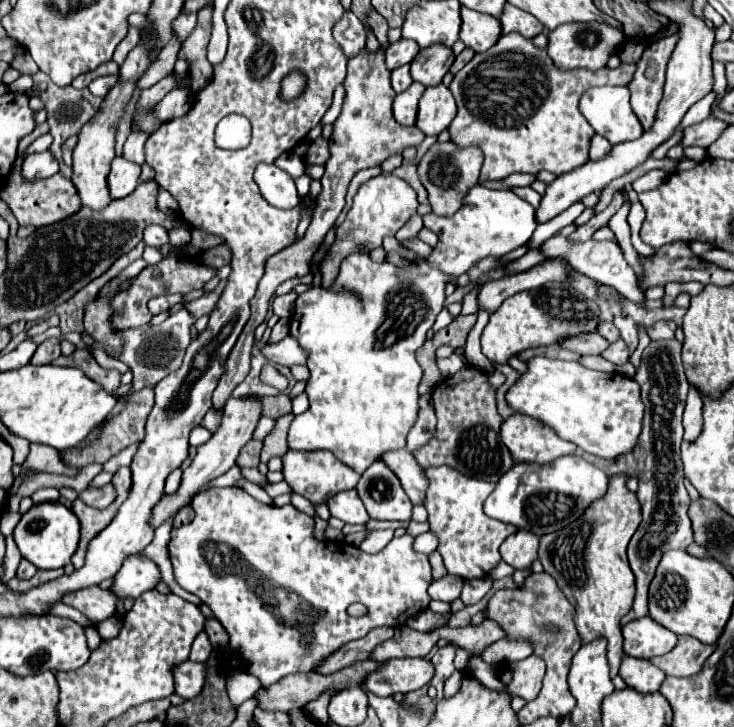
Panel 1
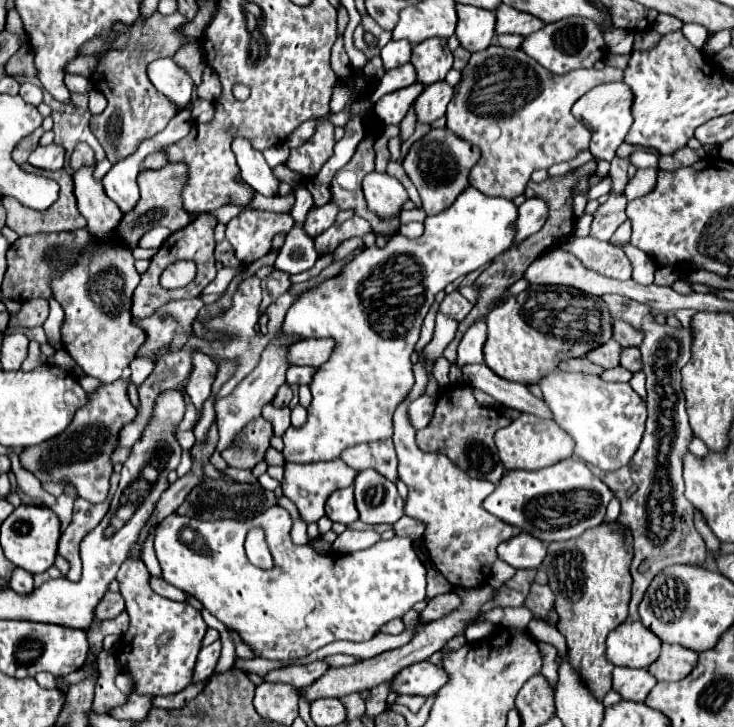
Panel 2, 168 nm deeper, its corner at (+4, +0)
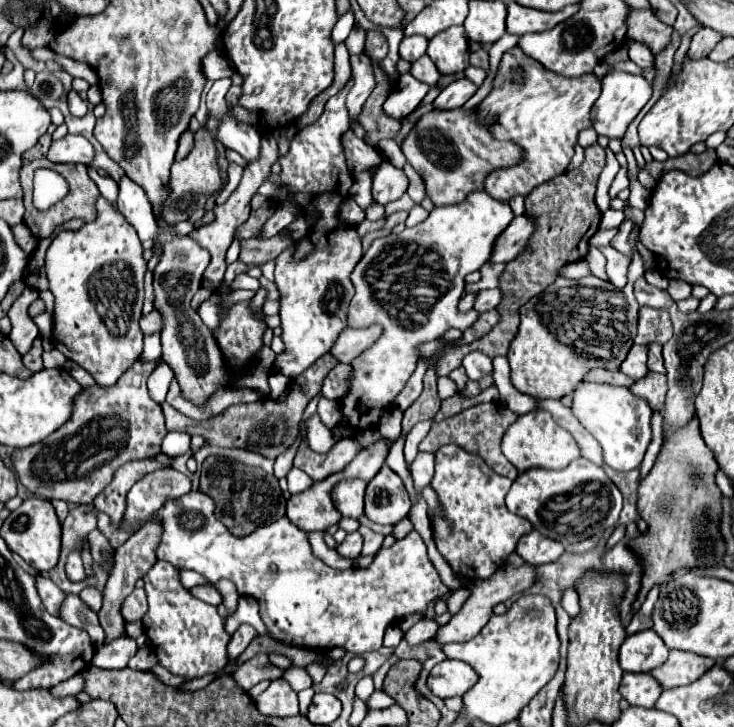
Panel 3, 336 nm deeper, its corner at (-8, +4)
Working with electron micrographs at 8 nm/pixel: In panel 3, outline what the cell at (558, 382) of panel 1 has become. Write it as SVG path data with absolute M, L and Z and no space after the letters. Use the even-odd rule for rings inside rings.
M580 383L574 391L572 413L578 421L596 437L604 451L604 461L616 471L638 469L644 453L652 441L652 411L648 403L630 393L626 387L598 385L598 383Z

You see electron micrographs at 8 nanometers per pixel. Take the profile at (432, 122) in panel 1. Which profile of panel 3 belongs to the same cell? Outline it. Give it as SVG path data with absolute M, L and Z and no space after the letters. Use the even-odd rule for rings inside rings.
M458 79L452 81L446 89L442 89L442 93L434 99L434 107L436 109L456 109L462 107L474 93L476 93L476 85L470 79Z

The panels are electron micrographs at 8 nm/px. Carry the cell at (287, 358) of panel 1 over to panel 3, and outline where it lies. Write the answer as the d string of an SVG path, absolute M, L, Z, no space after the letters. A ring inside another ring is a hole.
M372 325L368 329L348 329L348 331L342 331L342 335L338 337L338 341L330 349L330 353L340 363L352 363L352 359L356 359L356 355L364 353L376 339L380 339L382 331L384 329L380 325Z

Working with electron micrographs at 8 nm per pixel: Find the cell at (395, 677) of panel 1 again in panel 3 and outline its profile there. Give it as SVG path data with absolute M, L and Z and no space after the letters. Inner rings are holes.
M446 659L432 669L428 677L428 687L432 689L434 695L446 699L456 695L462 697L476 681L478 673L470 665L466 665L464 661Z

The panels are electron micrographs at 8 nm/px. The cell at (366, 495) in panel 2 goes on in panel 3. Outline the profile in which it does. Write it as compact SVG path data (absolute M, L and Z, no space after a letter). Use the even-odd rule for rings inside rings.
M386 465L368 483L364 503L364 515L380 525L396 525L410 511L410 499L402 479Z

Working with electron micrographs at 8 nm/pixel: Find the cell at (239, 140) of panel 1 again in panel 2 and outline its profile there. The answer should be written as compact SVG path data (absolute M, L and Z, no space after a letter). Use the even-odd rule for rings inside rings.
M244 137L232 139L232 151L238 159L242 179L252 185L260 195L276 197L280 189L280 179L274 175L272 167L268 167L264 155L256 151Z

